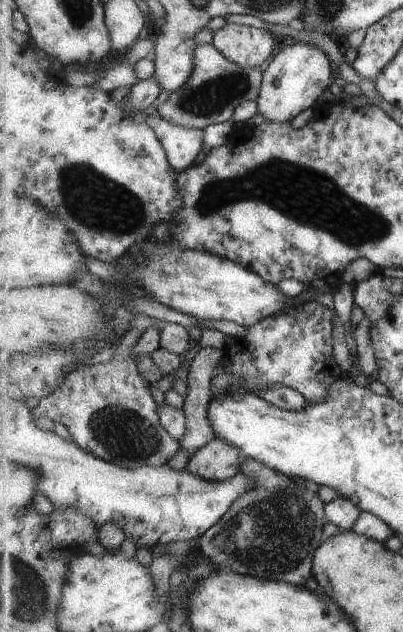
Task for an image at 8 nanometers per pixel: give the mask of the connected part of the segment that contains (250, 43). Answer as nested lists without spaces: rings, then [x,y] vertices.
[[[231,23],[217,30],[212,42],[229,60],[247,67],[260,67],[278,43],[281,41],[267,29]]]

